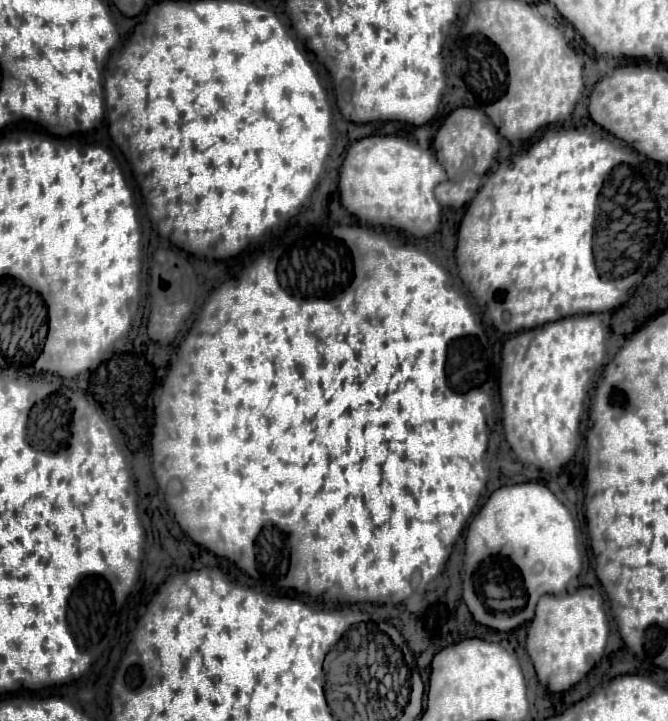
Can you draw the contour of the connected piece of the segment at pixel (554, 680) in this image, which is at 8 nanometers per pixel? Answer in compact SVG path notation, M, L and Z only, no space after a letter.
M580 586L574 594L544 594L532 622L526 624L526 630L526 650L540 684L550 692L564 692L580 682L604 654L608 620L602 594L590 586Z

